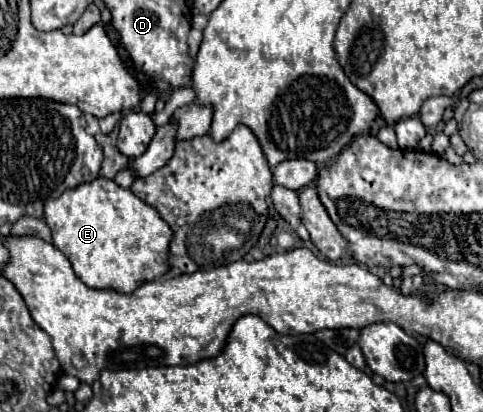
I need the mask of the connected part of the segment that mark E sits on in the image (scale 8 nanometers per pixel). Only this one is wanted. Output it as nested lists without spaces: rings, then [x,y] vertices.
[[[96,177],[94,181],[82,183],[76,189],[68,189],[60,197],[50,199],[44,205],[44,221],[52,231],[54,247],[70,259],[74,273],[88,287],[132,293],[138,289],[138,285],[146,281],[154,281],[168,271],[168,243],[172,239],[172,231],[168,223],[160,219],[156,209],[152,209],[136,195],[132,195],[132,191],[122,189],[110,179]]]

